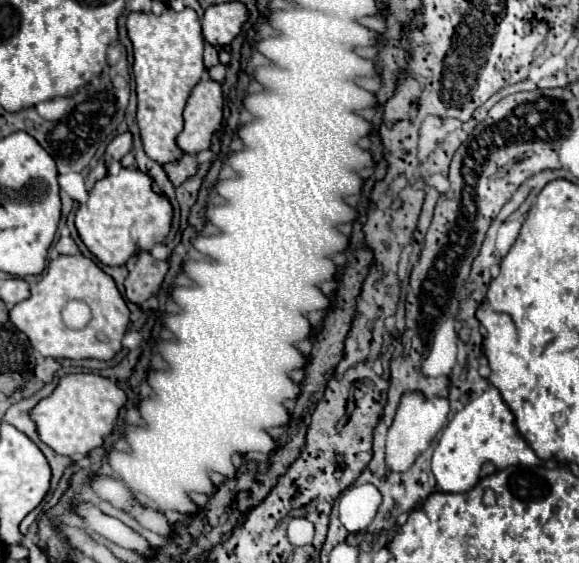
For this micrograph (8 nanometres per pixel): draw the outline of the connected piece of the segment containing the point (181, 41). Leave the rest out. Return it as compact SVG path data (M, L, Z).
M166 9L162 15L134 11L128 15L128 37L134 47L134 79L138 95L138 127L144 143L144 151L150 159L164 165L182 157L176 147L176 137L182 131L182 111L192 87L206 71L202 63L204 39L200 19L194 9L184 11Z

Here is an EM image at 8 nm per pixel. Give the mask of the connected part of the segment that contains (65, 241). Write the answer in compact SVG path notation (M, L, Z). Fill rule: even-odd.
M60 237L58 243L56 243L56 251L62 253L62 255L76 255L76 253L80 253L78 245L70 237Z

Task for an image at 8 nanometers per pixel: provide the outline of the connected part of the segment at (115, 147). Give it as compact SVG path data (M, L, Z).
M130 133L118 135L118 137L108 145L108 149L106 149L106 153L104 153L106 167L110 167L112 161L120 161L126 153L130 153L130 149L132 149L132 137L130 137Z

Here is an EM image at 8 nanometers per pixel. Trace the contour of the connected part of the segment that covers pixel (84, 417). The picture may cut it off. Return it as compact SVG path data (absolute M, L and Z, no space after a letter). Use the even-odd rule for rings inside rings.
M74 373L60 377L56 389L30 411L30 419L36 423L40 439L50 449L68 457L84 457L94 447L100 447L104 437L110 435L124 403L126 393L112 379L94 373Z

